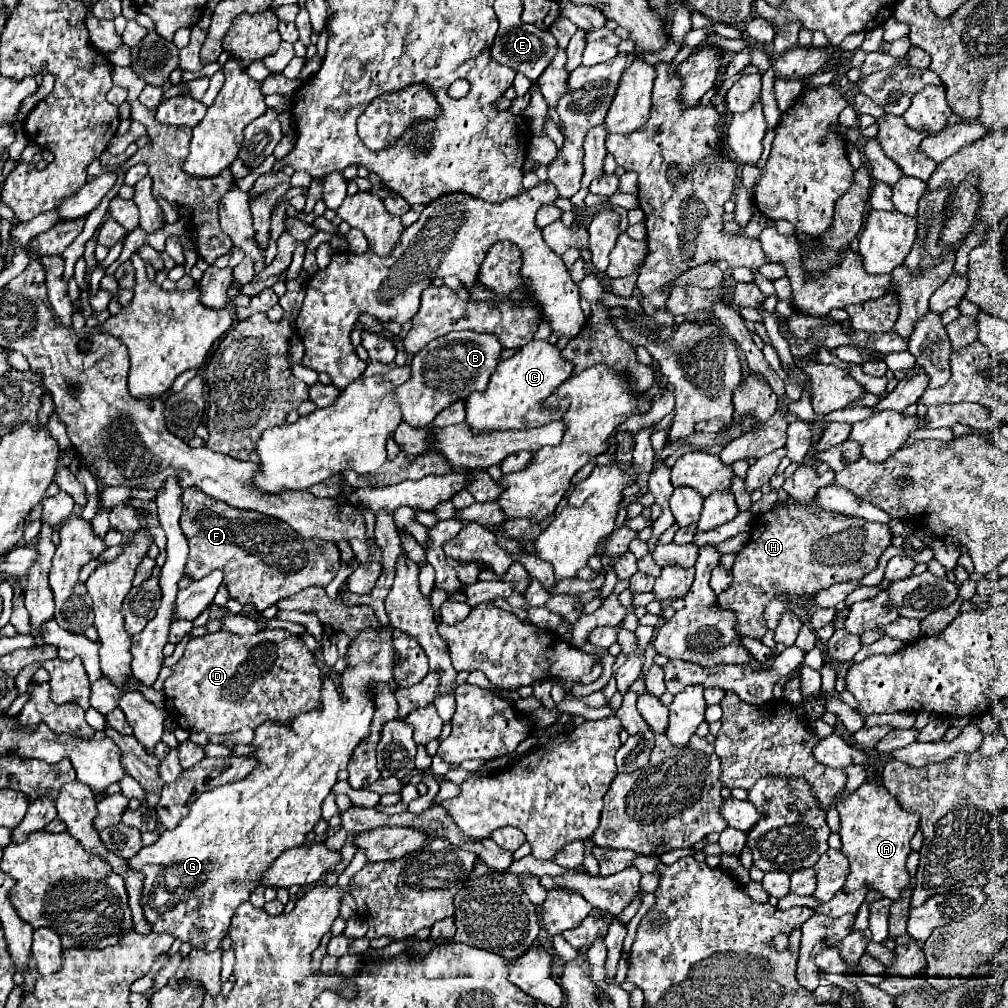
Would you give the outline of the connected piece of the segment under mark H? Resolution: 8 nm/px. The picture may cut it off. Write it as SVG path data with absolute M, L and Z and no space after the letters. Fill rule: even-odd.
M789 497L787 505L775 505L771 511L759 515L751 527L751 539L749 543L737 553L735 565L733 565L733 583L727 591L719 595L719 605L725 609L733 609L737 615L737 631L745 637L761 639L767 633L767 625L763 619L765 605L775 595L813 595L825 587L831 587L835 583L861 579L863 575L871 573L879 565L881 553L891 545L893 535L889 525L879 522L869 522L857 517L847 515L835 515L831 511L817 509L815 501L811 507L805 507L797 503L793 497Z

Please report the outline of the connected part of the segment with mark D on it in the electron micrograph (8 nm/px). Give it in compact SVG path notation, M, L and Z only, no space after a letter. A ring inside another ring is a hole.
M265 629L255 635L227 635L225 631L207 633L189 639L183 657L173 665L173 673L165 679L165 705L167 711L189 731L203 733L233 733L241 727L257 729L263 721L291 721L303 711L313 709L321 699L321 671L317 669L315 655L307 649L305 641L285 629Z

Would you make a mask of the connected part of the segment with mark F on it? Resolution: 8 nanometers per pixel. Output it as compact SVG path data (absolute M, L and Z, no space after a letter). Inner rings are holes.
M187 487L181 499L181 529L191 549L185 573L201 579L213 569L223 569L222 584L226 585L230 598L237 599L241 605L253 603L257 611L263 611L279 599L291 597L311 585L327 587L339 571L341 563L335 543L317 545L317 541L305 541L275 517L233 509L195 487Z

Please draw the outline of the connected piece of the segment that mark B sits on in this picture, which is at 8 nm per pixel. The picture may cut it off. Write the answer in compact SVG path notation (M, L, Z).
M451 331L427 343L411 361L411 377L393 389L393 397L411 427L431 425L433 417L453 401L465 399L473 391L485 391L491 373L501 361L503 345L493 333Z

